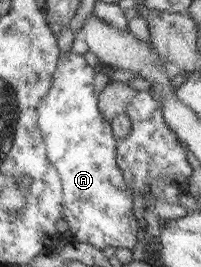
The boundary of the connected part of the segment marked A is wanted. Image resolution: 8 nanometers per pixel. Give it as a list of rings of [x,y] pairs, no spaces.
[[[71,50],[61,52],[53,74],[51,89],[37,106],[37,123],[44,135],[47,155],[62,179],[64,200],[61,217],[69,225],[64,237],[69,243],[87,243],[93,245],[95,249],[104,250],[112,247],[131,250],[138,241],[139,221],[133,212],[132,193],[116,162],[117,142],[111,124],[104,119],[98,108],[98,96],[94,92],[95,72],[94,67],[87,64],[81,54],[73,53]]]

